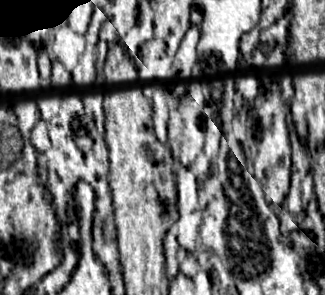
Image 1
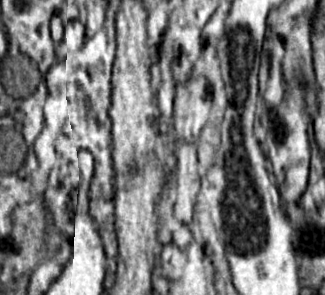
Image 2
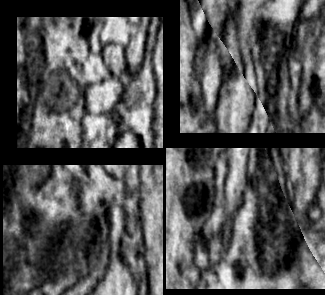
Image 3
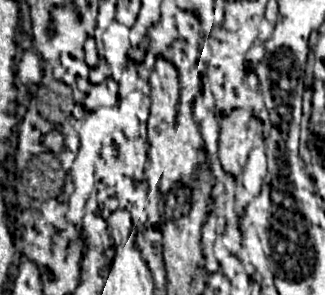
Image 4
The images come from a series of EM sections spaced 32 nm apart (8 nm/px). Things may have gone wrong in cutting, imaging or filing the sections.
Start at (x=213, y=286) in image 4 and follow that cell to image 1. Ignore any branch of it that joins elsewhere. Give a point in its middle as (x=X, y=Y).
(x=182, y=293)

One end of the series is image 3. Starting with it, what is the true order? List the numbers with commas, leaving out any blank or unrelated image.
3, 1, 2, 4

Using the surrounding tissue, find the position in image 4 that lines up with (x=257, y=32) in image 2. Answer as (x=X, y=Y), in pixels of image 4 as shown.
(x=300, y=57)

